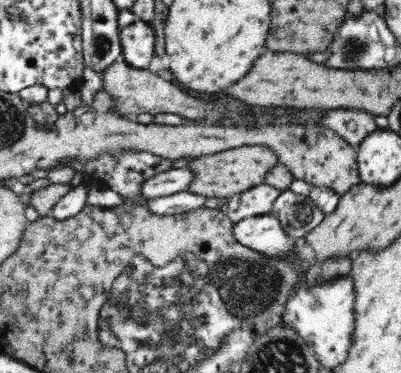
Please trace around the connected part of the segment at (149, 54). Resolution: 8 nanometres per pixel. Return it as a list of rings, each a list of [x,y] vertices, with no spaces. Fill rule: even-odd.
[[[137,18],[120,29],[119,37],[125,63],[142,70],[153,68],[156,55],[155,32],[151,22]]]

